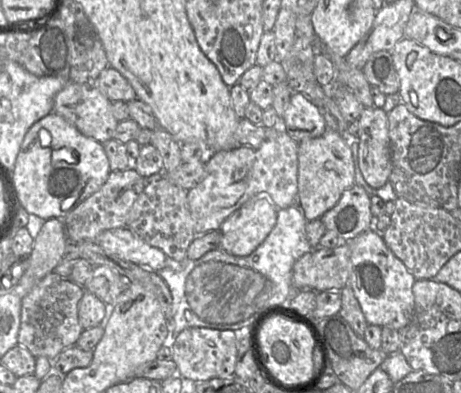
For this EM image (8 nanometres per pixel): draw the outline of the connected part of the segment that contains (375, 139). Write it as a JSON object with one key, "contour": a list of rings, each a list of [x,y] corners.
{"contour":[[[364,108],[359,117],[359,167],[366,183],[381,188],[392,171],[388,113],[382,108]]]}

